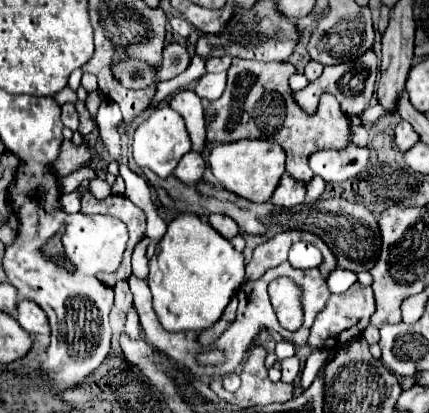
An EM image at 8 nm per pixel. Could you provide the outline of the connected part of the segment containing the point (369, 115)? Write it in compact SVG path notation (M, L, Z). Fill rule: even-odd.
M377 104L367 110L363 111L362 114L359 114L362 125L367 123L373 123L380 117L380 110L382 111L382 116L389 115L390 112L383 108L380 104Z

